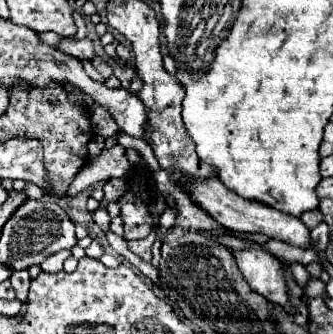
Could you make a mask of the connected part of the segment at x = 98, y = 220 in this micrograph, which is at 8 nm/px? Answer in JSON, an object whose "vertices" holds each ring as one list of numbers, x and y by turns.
{"vertices":[[98,208,96,212,92,212,92,220,94,220,94,224,96,224,102,232,106,232,106,230,110,228,110,216,108,216,106,208]]}

